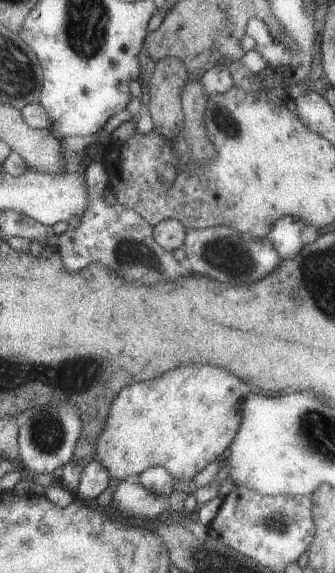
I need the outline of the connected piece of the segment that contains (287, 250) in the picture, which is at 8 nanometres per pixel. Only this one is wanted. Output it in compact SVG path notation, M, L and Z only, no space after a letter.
M282 216L272 223L272 226L261 232L265 238L270 240L280 258L290 258L298 254L302 248L300 234L305 228L304 222L292 218L292 216Z

